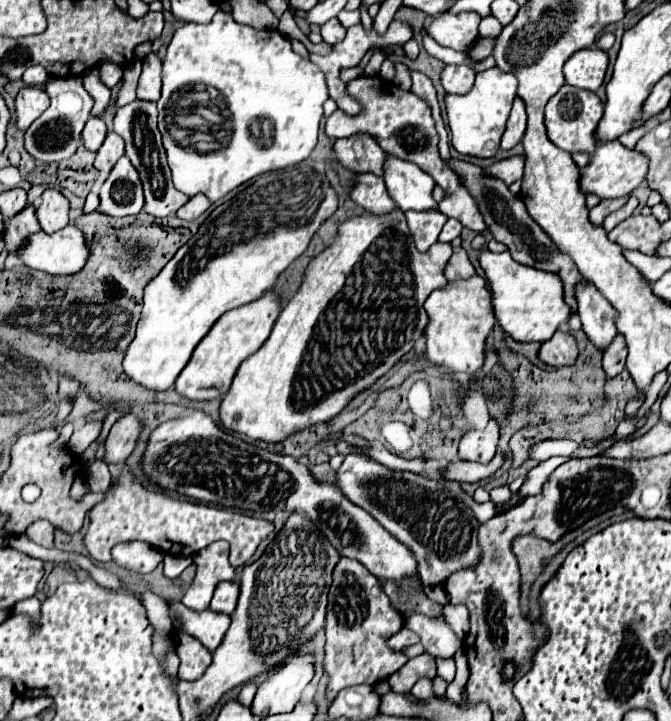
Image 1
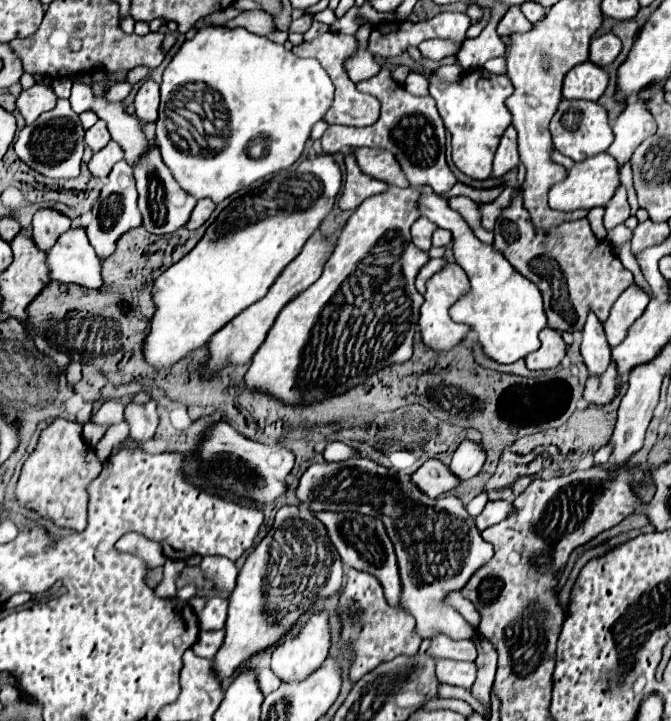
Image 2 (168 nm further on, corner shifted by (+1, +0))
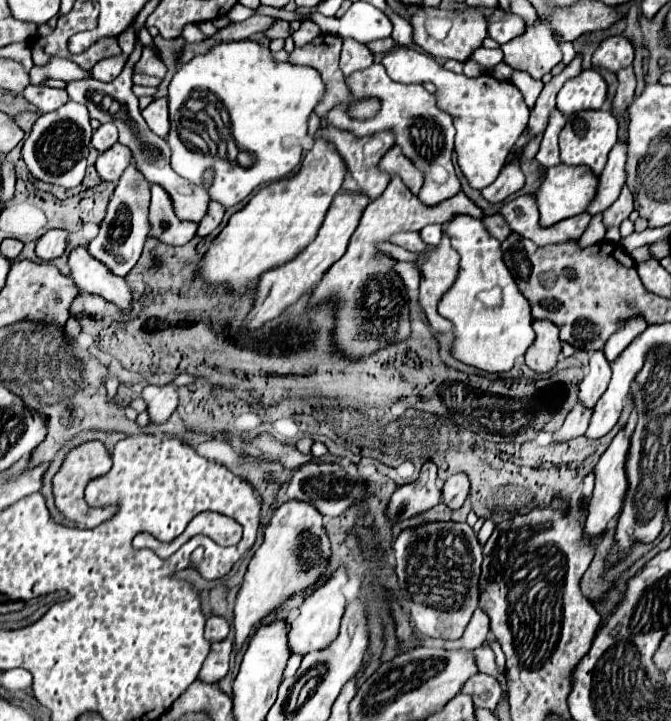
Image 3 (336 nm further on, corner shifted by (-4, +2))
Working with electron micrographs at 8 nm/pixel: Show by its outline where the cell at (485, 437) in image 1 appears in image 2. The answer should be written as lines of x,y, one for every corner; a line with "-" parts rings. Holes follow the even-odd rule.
464,440
464,442
460,442
458,450
454,452
450,470
460,480
468,480
482,470
484,462
486,462
486,450
482,448
482,444
474,442
474,440

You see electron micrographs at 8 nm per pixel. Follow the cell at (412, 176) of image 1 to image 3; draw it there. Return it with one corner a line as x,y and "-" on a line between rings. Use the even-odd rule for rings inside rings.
455,216
445,224
445,232
451,238
451,246
461,256
457,280
439,300
439,314
453,322
455,340
451,354
459,362
485,372
507,372
513,368
515,360
523,358
525,348
535,340
529,302
517,290
517,284
503,262
501,244
485,230
481,220

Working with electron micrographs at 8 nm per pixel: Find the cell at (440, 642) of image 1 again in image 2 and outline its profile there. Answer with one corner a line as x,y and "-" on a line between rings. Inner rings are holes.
436,658
436,678
440,678
440,682
470,688
476,680
476,664
474,662
456,662
456,660
448,660
448,658

